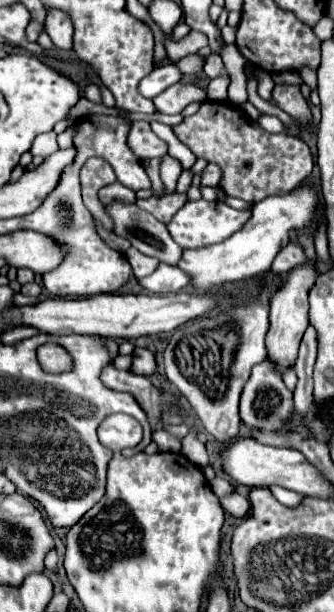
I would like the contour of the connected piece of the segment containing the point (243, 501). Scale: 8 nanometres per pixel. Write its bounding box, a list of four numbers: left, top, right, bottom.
[221,493,249,519]

